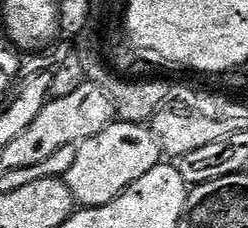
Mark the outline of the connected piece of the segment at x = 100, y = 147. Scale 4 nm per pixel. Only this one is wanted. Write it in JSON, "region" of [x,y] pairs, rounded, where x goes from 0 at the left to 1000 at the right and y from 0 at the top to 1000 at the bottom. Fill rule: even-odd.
{"region":[[[488,518],[464,522],[403,588],[335,614],[315,636],[306,715],[258,776],[298,855],[302,882],[327,908],[383,912],[452,886],[548,781],[581,781],[597,746],[657,715],[661,671],[637,610],[589,544],[536,544]]]}

